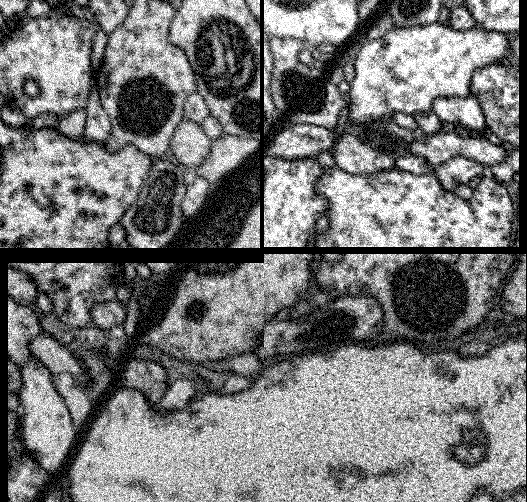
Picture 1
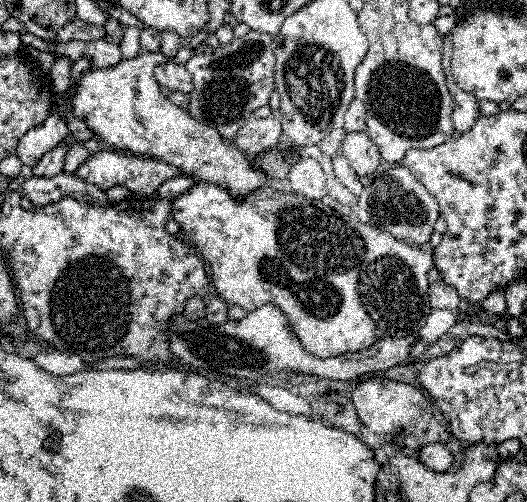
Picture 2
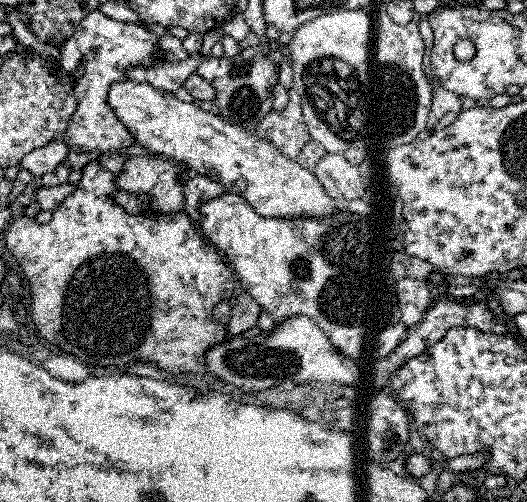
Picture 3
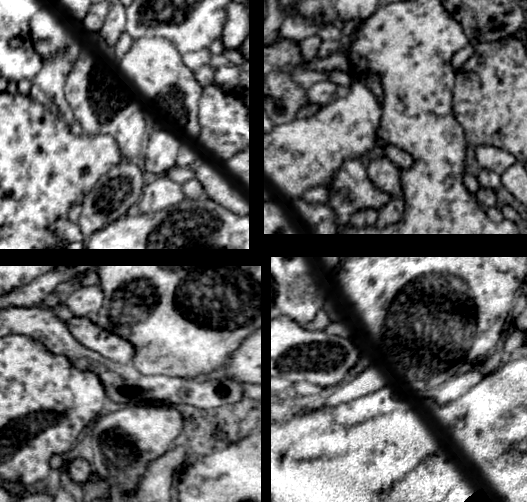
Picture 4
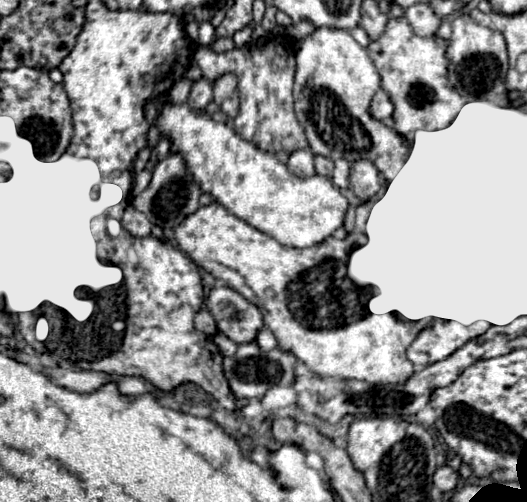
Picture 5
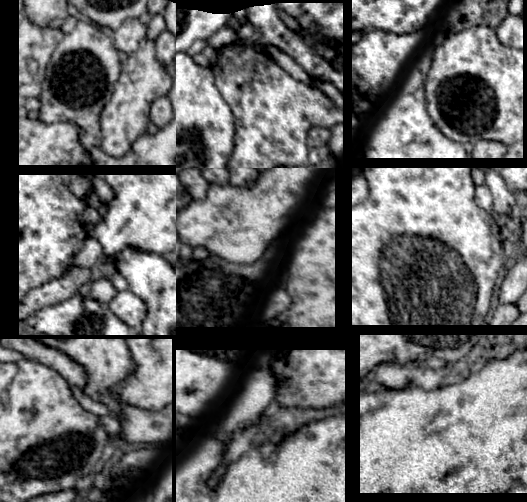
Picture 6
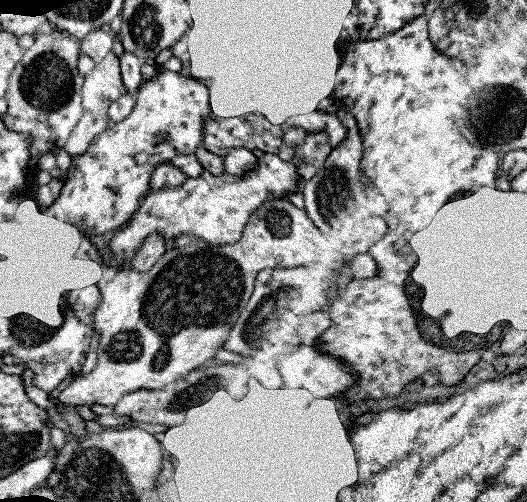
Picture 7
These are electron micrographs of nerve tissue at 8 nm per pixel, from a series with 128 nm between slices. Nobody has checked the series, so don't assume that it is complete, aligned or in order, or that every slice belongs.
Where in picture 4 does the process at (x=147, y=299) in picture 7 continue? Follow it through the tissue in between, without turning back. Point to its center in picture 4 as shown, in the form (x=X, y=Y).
(x=175, y=341)

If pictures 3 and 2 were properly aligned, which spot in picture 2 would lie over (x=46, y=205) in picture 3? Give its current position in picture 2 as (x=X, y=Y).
(x=32, y=204)

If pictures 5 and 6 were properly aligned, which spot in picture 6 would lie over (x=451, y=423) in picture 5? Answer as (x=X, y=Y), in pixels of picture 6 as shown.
(x=89, y=446)

